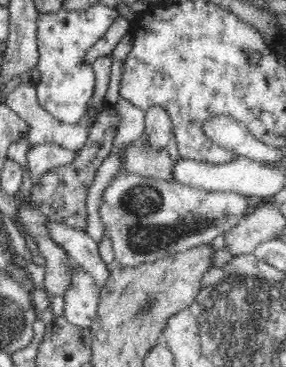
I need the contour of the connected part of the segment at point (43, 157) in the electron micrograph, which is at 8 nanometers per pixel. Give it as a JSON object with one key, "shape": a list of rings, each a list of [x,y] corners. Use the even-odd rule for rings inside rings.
{"shape":[[[51,143],[32,145],[27,153],[29,177],[41,176],[50,168],[70,163],[71,158],[75,157],[75,150],[69,150]]]}

